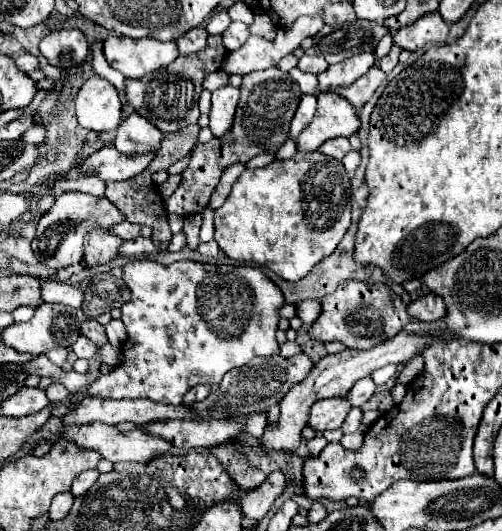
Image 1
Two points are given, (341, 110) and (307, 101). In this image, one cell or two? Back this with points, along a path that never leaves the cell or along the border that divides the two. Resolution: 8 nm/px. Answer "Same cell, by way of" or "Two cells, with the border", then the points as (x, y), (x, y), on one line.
Two cells, with the border (295, 140), (299, 133), (314, 119), (317, 110), (316, 96)

